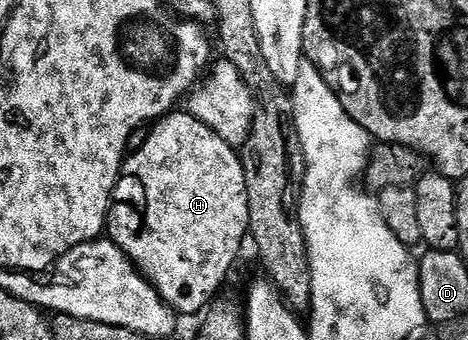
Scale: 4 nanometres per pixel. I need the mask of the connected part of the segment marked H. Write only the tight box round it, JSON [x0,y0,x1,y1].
[105,110,249,314]

